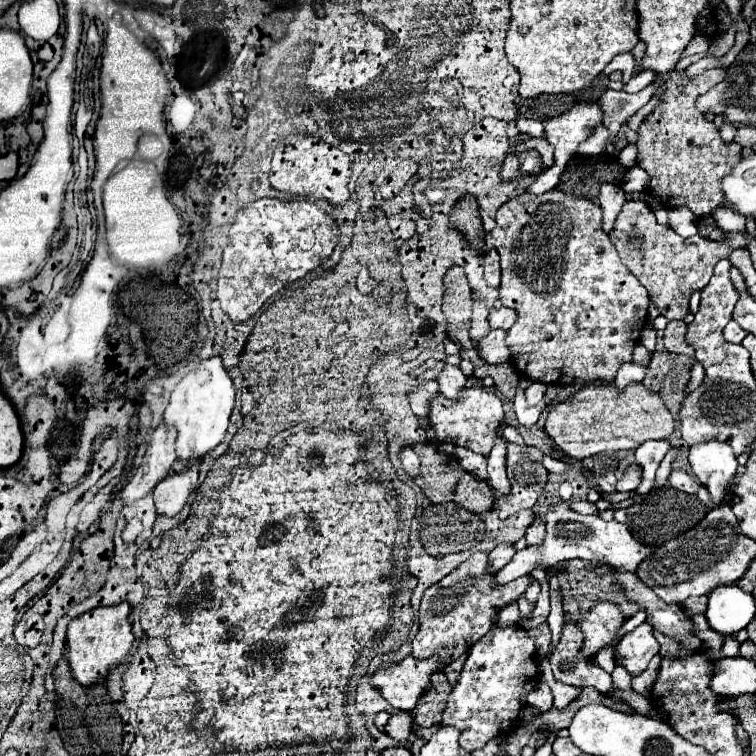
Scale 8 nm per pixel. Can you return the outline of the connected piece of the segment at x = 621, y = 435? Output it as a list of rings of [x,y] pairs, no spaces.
[[[640,382],[630,384],[624,392],[618,392],[612,384],[588,384],[550,408],[544,430],[566,456],[582,460],[600,452],[634,450],[646,440],[664,440],[674,432],[674,418],[666,410],[662,398],[654,392],[648,392]]]

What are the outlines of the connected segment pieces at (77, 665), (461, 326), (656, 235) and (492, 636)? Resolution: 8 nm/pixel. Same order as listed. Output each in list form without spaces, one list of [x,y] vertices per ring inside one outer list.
[[[122,602],[118,606],[98,606],[82,616],[70,620],[68,624],[68,662],[72,668],[74,678],[82,686],[90,686],[104,678],[110,668],[114,668],[120,660],[128,658],[134,634],[132,634],[132,624],[128,620],[130,614],[130,604]]]
[[[454,264],[444,274],[444,304],[442,312],[446,318],[446,332],[452,342],[460,346],[460,356],[466,358],[466,350],[474,350],[474,340],[470,340],[470,316],[472,316],[472,290],[464,268]]]
[[[628,200],[616,218],[610,240],[628,270],[648,290],[650,300],[658,306],[660,314],[668,320],[682,320],[688,314],[692,292],[702,290],[710,282],[716,262],[730,258],[730,254],[738,248],[748,248],[744,232],[724,232],[724,236],[726,238],[722,242],[712,242],[702,236],[682,238],[674,230],[660,226],[646,202]]]
[[[492,626],[490,632],[470,648],[458,684],[446,700],[440,722],[440,726],[454,726],[460,730],[460,746],[464,750],[474,752],[484,748],[492,738],[508,734],[520,718],[528,692],[538,684],[534,652],[534,638],[530,638],[520,626]]]

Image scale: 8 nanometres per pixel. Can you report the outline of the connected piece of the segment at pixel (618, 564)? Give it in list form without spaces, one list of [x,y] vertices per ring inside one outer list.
[[[554,506],[548,508],[546,512],[546,536],[542,540],[540,546],[530,546],[522,550],[518,550],[514,554],[514,558],[494,574],[494,584],[508,584],[520,576],[530,576],[530,572],[534,568],[542,568],[542,570],[550,570],[554,568],[558,562],[564,560],[572,560],[572,558],[582,558],[582,560],[606,560],[614,570],[628,570],[628,572],[636,572],[636,568],[640,566],[640,562],[650,556],[654,552],[654,548],[640,544],[626,528],[626,524],[618,524],[616,520],[606,522],[602,520],[598,514],[594,516],[582,516],[578,512],[574,512],[570,506]]]

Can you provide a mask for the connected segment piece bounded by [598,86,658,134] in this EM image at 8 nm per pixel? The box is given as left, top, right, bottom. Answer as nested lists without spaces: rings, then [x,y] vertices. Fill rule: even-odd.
[[[646,86],[644,90],[636,92],[636,94],[628,94],[628,92],[616,92],[616,90],[606,90],[600,98],[598,98],[598,106],[602,108],[604,120],[602,124],[610,130],[610,134],[618,134],[620,126],[634,116],[650,98],[652,92],[658,86]]]

